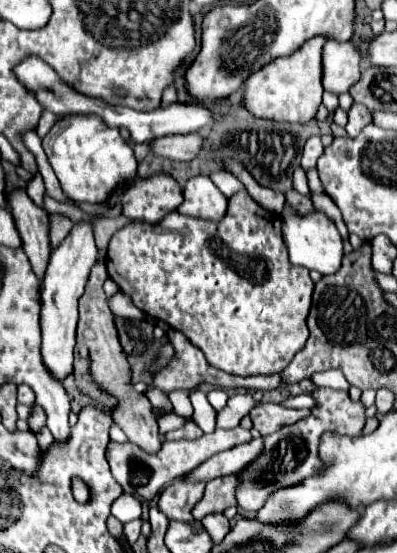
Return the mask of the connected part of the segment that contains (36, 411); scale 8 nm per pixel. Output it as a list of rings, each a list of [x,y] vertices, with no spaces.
[[[37,404],[31,406],[31,414],[27,418],[27,424],[33,434],[39,434],[41,428],[45,428],[45,412],[41,410],[41,406],[37,406]]]

